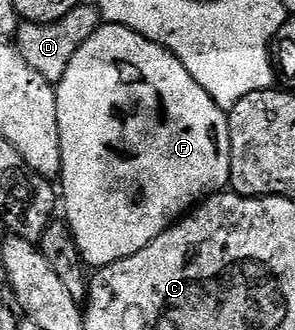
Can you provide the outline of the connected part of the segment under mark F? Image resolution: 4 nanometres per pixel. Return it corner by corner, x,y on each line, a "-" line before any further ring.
101,24
90,36
90,40
86,40
86,44
82,44
74,52
74,60
70,60
70,68
66,68
66,76
62,76
62,80
56,86
56,99
58,100
58,132
60,133
60,144
62,146
62,158
60,164
60,176
58,179
59,189
62,191
62,210
64,206
63,217
68,223
68,227
72,229
72,238
76,241
76,247
80,250
80,256
84,259
89,267
99,268
101,266
109,266
118,260
126,260
126,256
134,256
134,252
142,252
142,248
146,248
146,244
150,244
158,236
162,236
162,232
166,232
172,227
174,222
179,222
189,210
193,209
197,204
204,201
205,198
221,193
230,183
230,132
228,131
228,115
216,101
201,91
198,80
194,80
194,76
190,76
190,72
186,72
182,68
180,62
166,48
162,48
158,44
154,44
150,40
146,40
146,36
142,36
138,32
134,32
125,26
114,26
111,24

